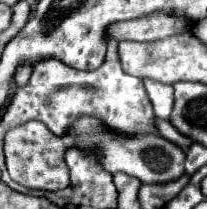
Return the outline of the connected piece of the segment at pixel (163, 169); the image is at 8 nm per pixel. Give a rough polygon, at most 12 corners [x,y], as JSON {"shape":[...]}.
{"shape":[[77,120],[63,140],[101,152],[111,174],[167,184],[185,154],[163,136],[117,136]]}

